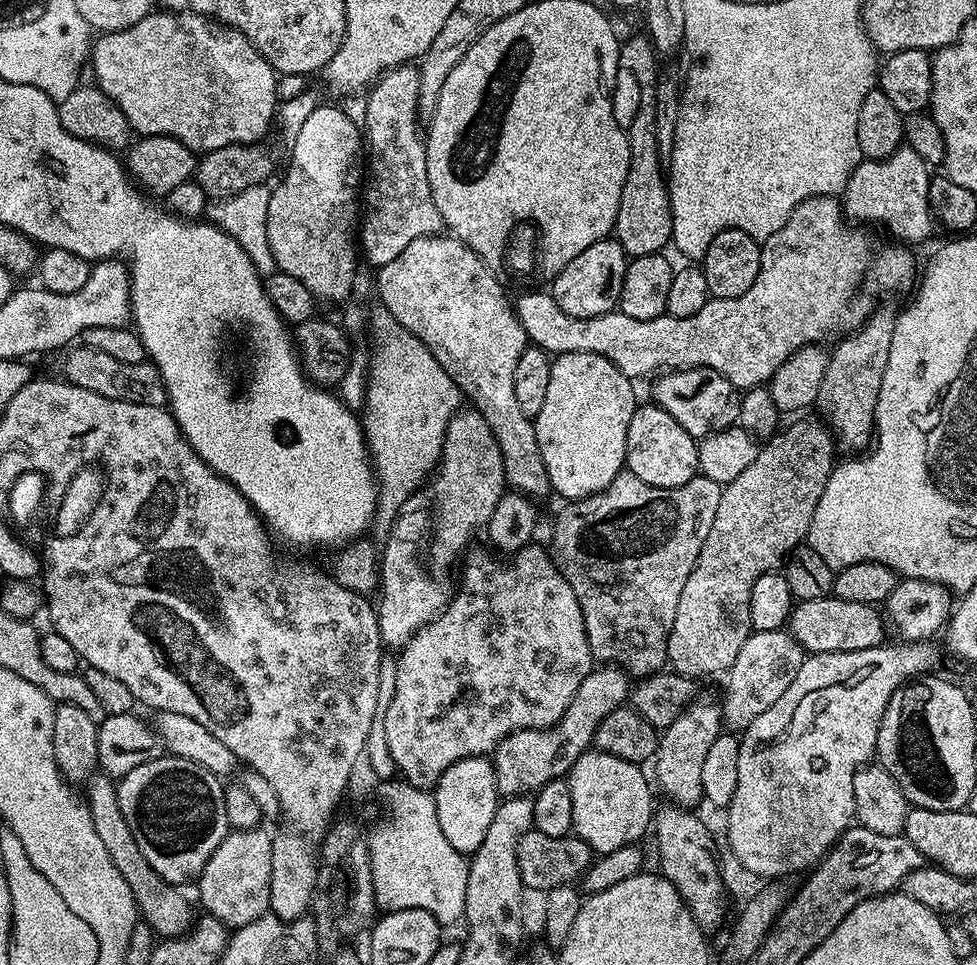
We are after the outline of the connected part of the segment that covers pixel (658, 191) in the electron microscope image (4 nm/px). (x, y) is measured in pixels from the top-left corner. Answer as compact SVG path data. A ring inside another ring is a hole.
M647 35L632 36L620 45L620 67L636 79L640 87L640 105L632 116L632 125L627 125L630 146L630 170L626 174L626 186L622 186L622 202L618 202L618 218L614 239L623 246L630 258L655 252L663 253L672 238L672 211L668 197L666 168L658 154L658 138L654 126L654 102L656 101L656 69L658 53Z

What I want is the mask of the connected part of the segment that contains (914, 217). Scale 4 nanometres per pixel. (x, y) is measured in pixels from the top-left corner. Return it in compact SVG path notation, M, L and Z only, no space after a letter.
M901 146L894 150L894 154L881 160L861 159L854 174L850 174L848 185L842 193L844 215L852 222L884 220L892 235L889 237L916 246L919 240L926 239L934 229L928 197L931 181L930 165L907 146Z

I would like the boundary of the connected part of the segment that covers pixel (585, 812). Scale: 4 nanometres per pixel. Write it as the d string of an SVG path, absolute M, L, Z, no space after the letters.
M599 750L583 752L569 770L566 779L574 802L572 832L585 840L593 853L613 852L618 846L643 841L644 831L653 827L654 803L644 770L641 765Z

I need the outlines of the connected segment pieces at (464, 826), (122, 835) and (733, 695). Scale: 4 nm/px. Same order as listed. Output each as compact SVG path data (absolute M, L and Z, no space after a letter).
M471 756L462 758L462 762L454 762L450 770L442 774L442 778L434 789L438 822L442 825L442 834L454 850L471 854L482 846L482 838L490 830L490 822L494 822L494 814L502 797L496 788L494 766L488 756Z
M93 774L86 781L86 803L90 810L90 818L94 822L94 831L98 839L106 846L110 854L110 862L118 866L118 874L126 878L126 886L136 899L136 906L143 923L149 924L153 932L160 938L179 936L191 929L194 923L192 908L183 896L181 889L175 884L168 884L152 869L150 862L146 862L146 854L138 850L138 842L134 842L134 834L130 834L130 826L126 818L122 818L122 810L118 806L116 793L117 781L105 774Z
M762 630L751 632L742 642L742 650L738 650L738 658L734 658L731 668L726 673L728 685L724 688L722 699L722 720L737 730L748 727L758 714L770 710L786 689L790 682L798 678L798 670L802 670L802 662L806 659L804 647L787 630Z

